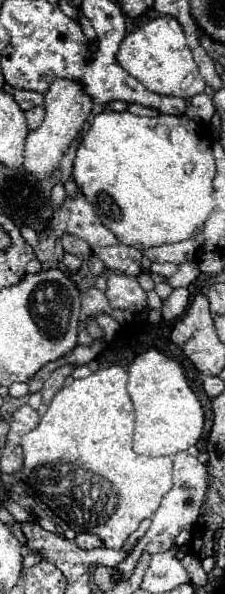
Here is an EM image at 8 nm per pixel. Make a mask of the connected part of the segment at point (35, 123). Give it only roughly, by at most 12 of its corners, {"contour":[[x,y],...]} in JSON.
{"contour":[[43,106],[25,112],[29,130],[39,128],[45,116]]}

